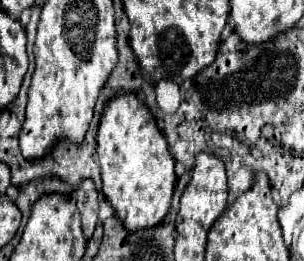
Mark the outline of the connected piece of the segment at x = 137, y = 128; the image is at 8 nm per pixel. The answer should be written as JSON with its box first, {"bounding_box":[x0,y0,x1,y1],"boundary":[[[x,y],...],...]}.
{"bounding_box":[97,92,175,230],"boundary":[[[123,92],[123,96],[115,96],[115,100],[109,100],[101,122],[97,130],[97,156],[99,156],[99,166],[101,166],[101,178],[103,178],[103,194],[111,202],[115,216],[129,228],[129,230],[139,230],[139,228],[153,228],[163,222],[163,218],[169,212],[171,206],[171,196],[175,188],[175,160],[169,152],[169,144],[161,130],[157,128],[155,116],[143,102],[143,98],[135,92]]]}

